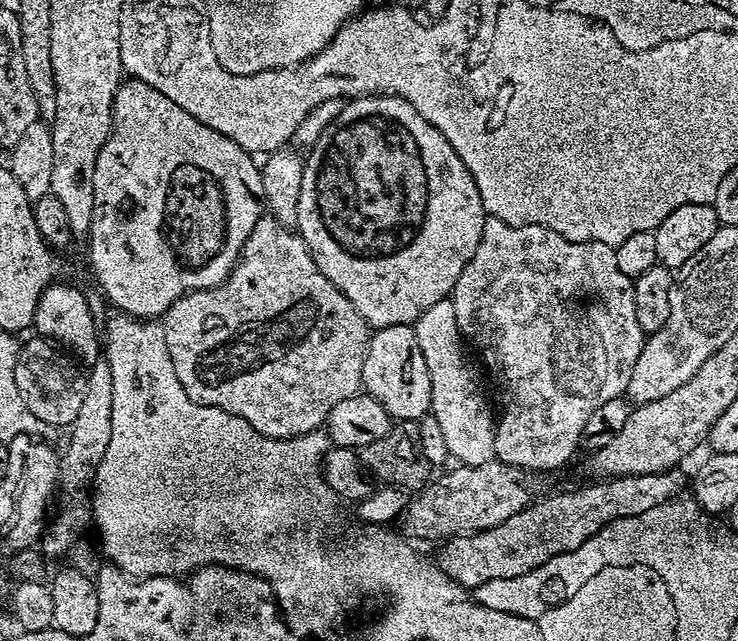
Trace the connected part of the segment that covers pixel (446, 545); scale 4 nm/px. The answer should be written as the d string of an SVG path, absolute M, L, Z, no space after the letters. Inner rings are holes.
M675 467L669 468L666 472L654 474L600 478L592 482L596 484L588 484L585 488L572 488L569 492L556 492L553 496L542 497L541 500L533 499L522 510L518 510L518 514L510 514L506 522L498 522L498 526L490 526L490 530L482 530L478 534L455 536L443 541L439 545L439 568L462 588L480 588L486 582L498 578L518 578L522 574L530 574L530 570L550 562L550 558L563 552L578 550L582 542L598 534L598 530L602 530L617 518L630 518L634 514L640 514L659 504L675 501L679 497L676 495L683 488L685 491L686 488L686 476L684 480L680 471L679 467Z

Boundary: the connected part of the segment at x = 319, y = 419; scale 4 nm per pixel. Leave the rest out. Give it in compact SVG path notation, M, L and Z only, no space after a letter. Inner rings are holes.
M271 214L261 215L260 221L250 232L250 238L244 243L236 265L230 275L217 288L198 288L189 290L182 298L178 298L162 313L164 341L166 350L170 350L170 362L174 362L174 374L178 382L182 382L182 390L194 402L205 404L211 408L221 408L254 426L263 436L274 437L276 440L288 440L292 436L301 436L307 432L323 429L328 422L330 410L338 406L346 398L357 395L362 388L362 366L366 362L366 350L370 339L370 325L364 321L362 314L354 310L350 298L318 270L312 257L312 251L304 245L300 237L289 225L279 224Z

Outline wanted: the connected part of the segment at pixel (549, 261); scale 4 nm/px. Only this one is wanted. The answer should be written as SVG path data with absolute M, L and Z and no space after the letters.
M488 216L482 226L478 250L474 250L462 274L458 274L458 282L452 288L450 299L461 336L473 349L476 347L480 351L485 364L483 367L492 371L492 376L500 387L500 408L498 404L494 438L495 459L515 468L533 468L536 472L548 472L551 468L562 467L580 448L580 435L582 426L586 426L586 418L590 418L590 414L594 414L594 410L598 410L602 402L610 402L610 398L618 398L627 393L630 370L634 370L634 362L638 362L638 354L646 339L646 334L638 326L638 314L634 314L634 282L626 274L622 274L622 270L618 270L616 250L602 242L570 242L562 238L562 234L546 226L510 226L502 222L502 218Z

